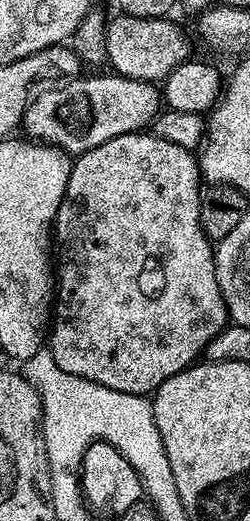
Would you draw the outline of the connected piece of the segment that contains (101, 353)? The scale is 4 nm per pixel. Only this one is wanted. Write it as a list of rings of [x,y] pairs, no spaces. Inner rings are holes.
[[[146,130],[120,134],[81,153],[71,163],[68,186],[64,190],[56,221],[56,295],[52,305],[52,327],[48,332],[48,347],[60,370],[76,374],[93,384],[108,386],[108,390],[149,397],[168,378],[180,374],[195,363],[205,353],[208,342],[212,342],[218,331],[227,327],[226,303],[216,282],[216,248],[200,222],[203,199],[204,181],[198,166],[198,156],[193,151],[165,141]]]

